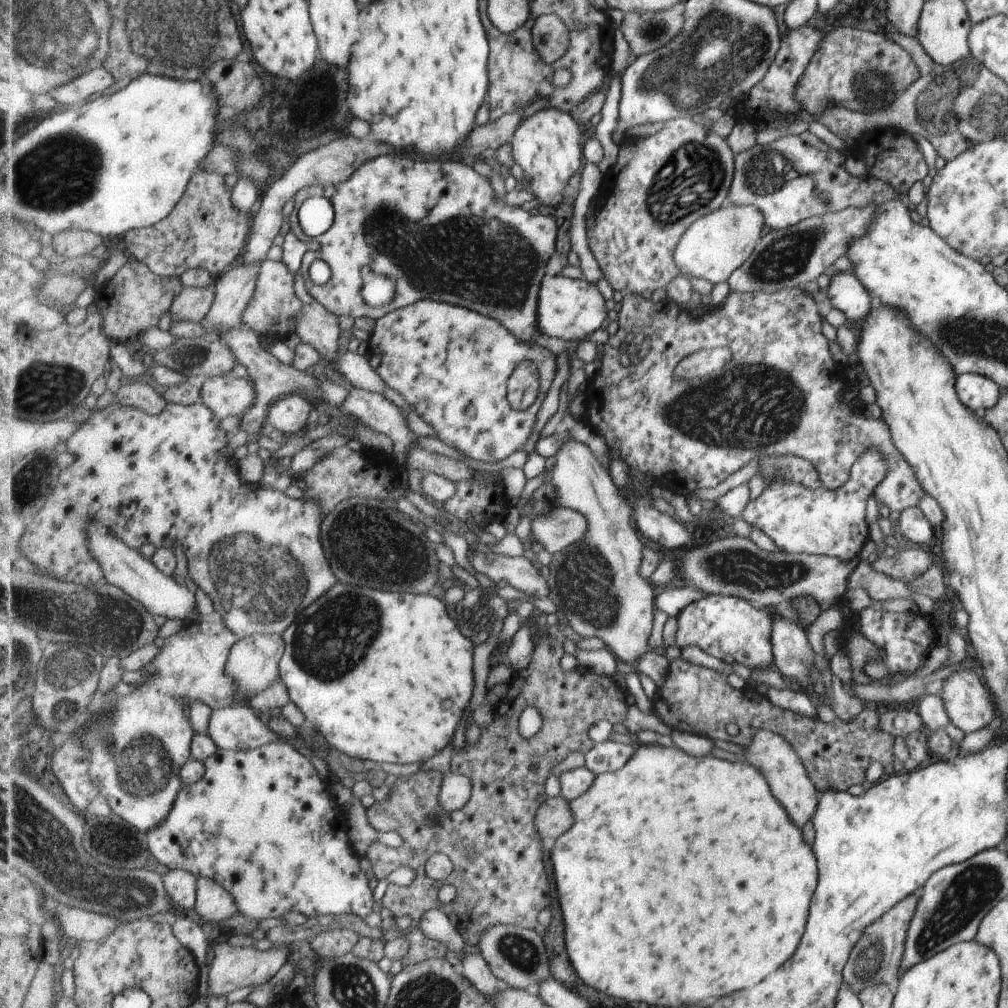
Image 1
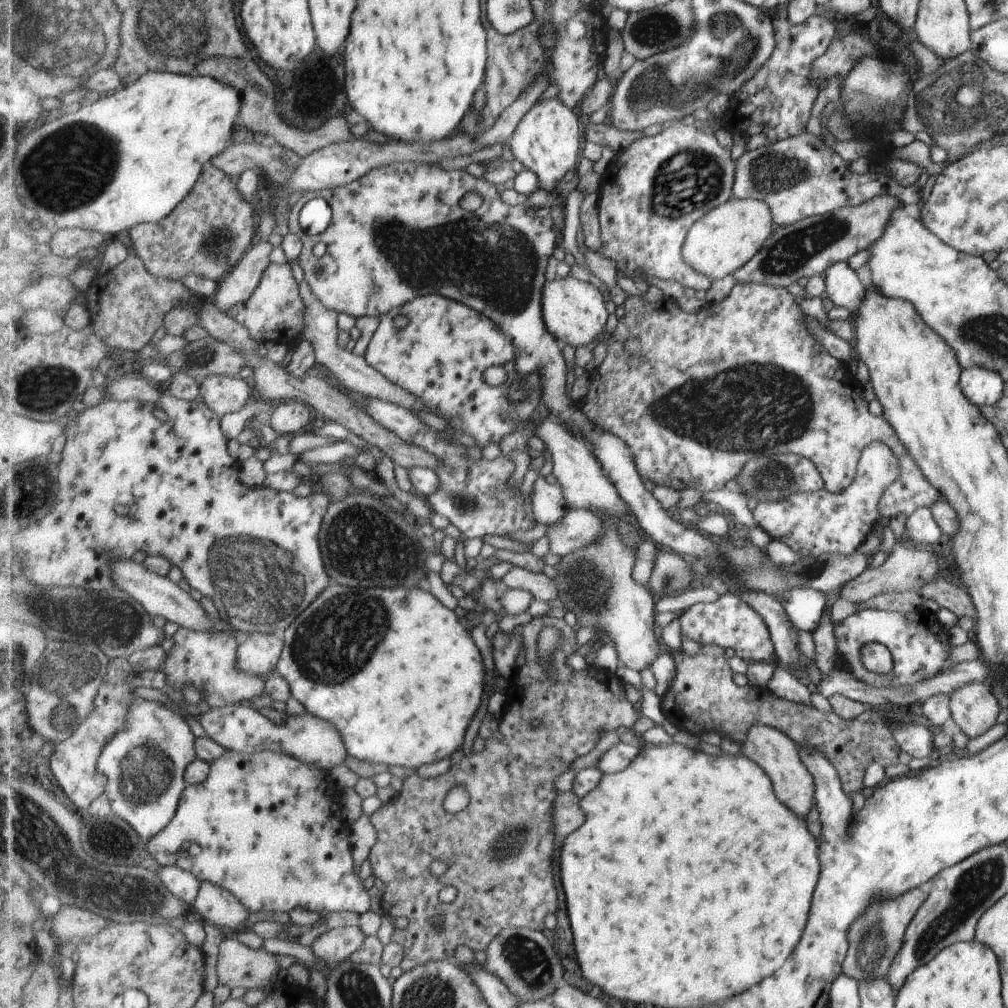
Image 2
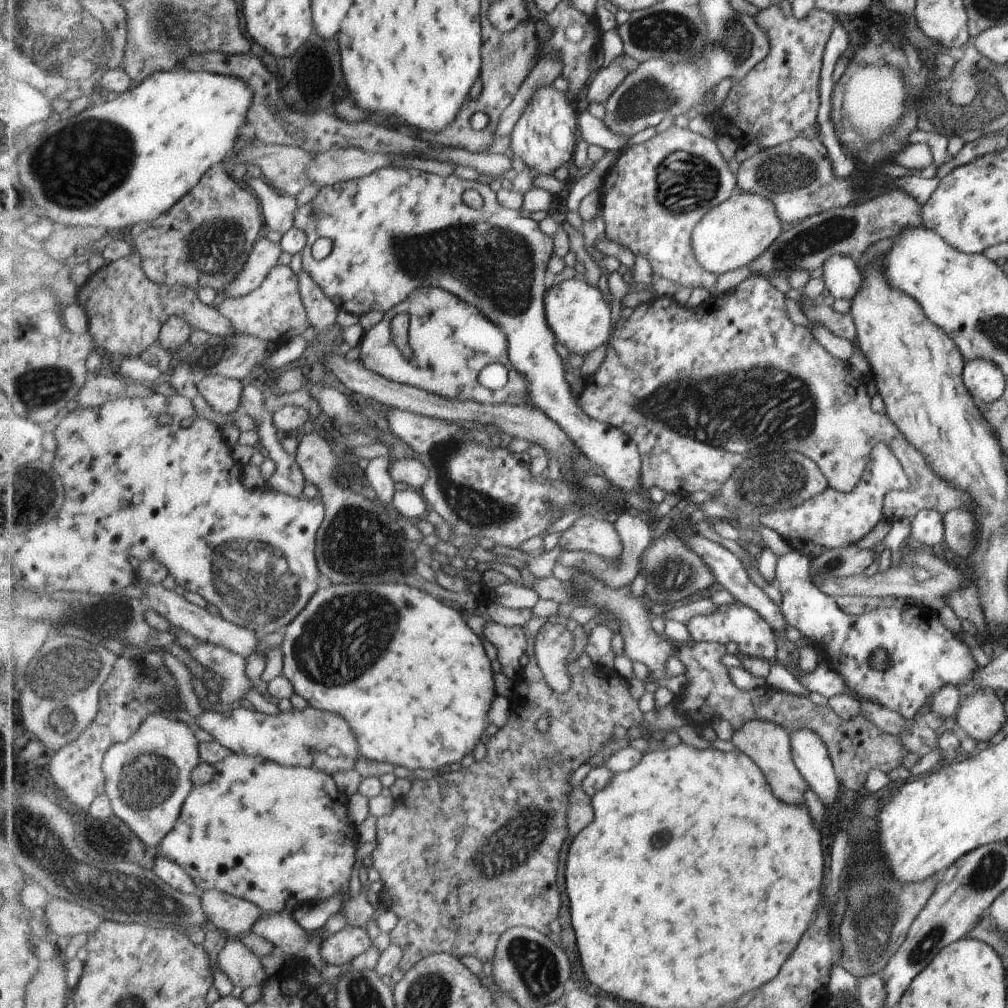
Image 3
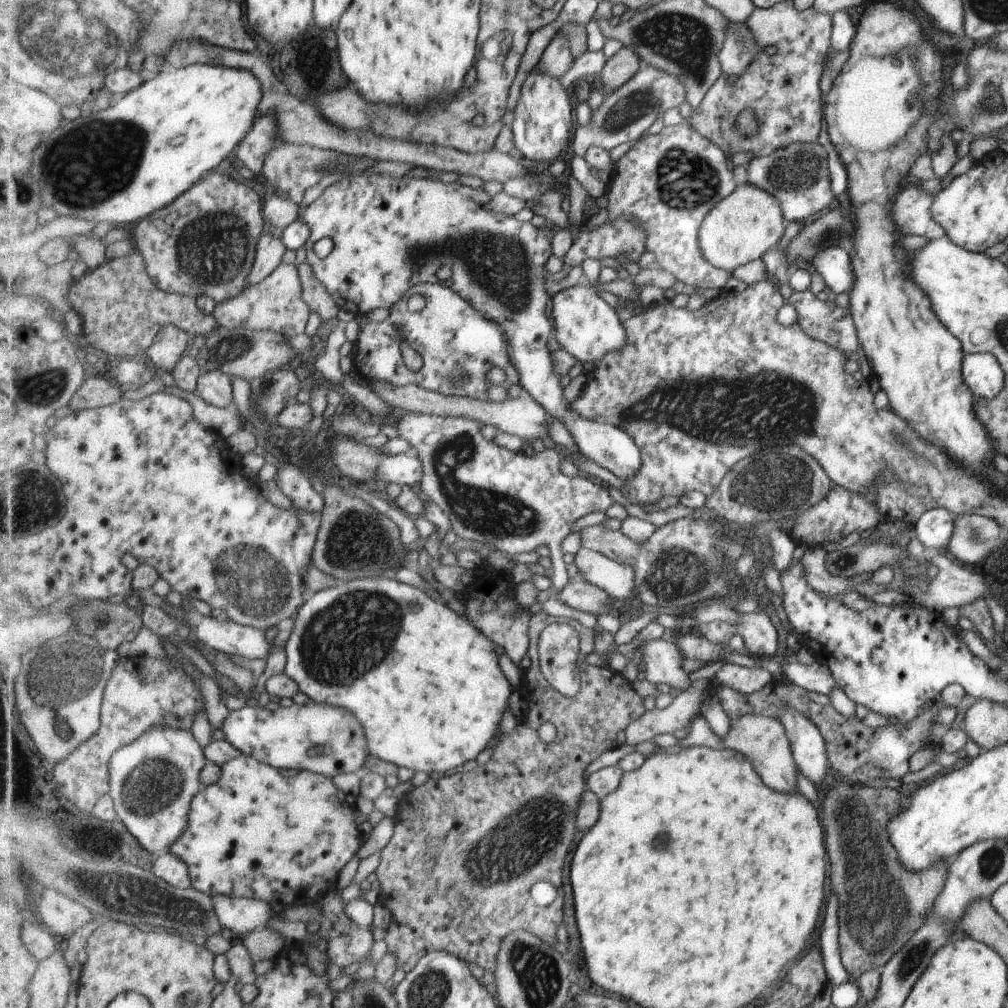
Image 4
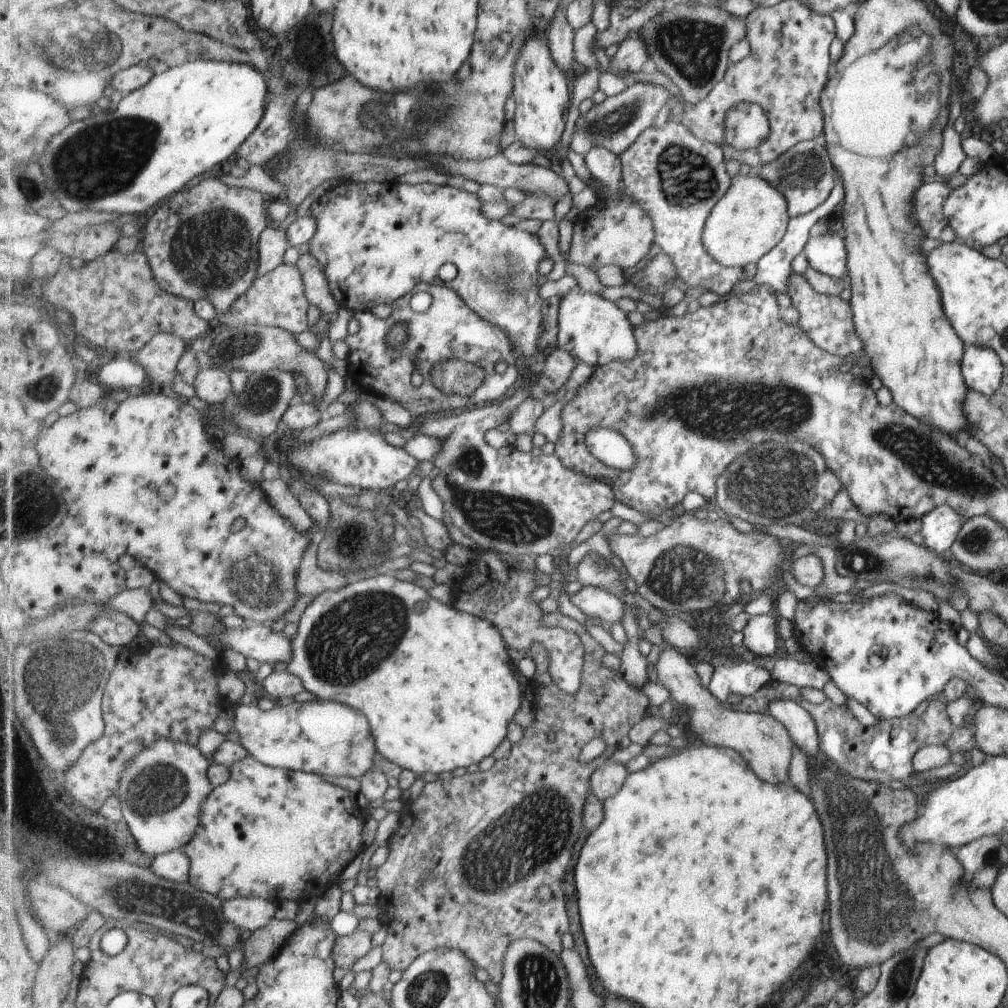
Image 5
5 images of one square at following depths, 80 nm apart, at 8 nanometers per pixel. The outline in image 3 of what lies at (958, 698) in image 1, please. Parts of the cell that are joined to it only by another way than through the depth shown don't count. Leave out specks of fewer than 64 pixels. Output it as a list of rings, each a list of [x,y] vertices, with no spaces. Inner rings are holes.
[[[976,689],[963,696],[955,716],[957,726],[969,738],[987,743],[1005,722],[1003,704],[993,692]]]

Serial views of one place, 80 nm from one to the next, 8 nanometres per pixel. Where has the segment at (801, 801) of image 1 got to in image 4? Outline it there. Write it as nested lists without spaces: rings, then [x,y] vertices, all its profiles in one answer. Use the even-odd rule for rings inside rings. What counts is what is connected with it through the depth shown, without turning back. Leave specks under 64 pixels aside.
[[[745,713],[740,717],[730,720],[725,736],[721,738],[721,746],[737,751],[749,758],[753,766],[757,766],[757,774],[773,786],[774,791],[780,793],[795,793],[795,764],[791,760],[791,743],[788,741],[784,726],[775,718],[765,717],[760,714]]]

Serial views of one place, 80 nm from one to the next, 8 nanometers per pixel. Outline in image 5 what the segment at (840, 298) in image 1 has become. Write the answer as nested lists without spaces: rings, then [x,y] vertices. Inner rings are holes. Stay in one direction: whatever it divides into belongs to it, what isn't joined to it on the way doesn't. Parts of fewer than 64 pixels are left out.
[[[829,229],[817,236],[808,236],[803,247],[808,265],[817,272],[831,277],[845,277],[846,252],[842,238]]]

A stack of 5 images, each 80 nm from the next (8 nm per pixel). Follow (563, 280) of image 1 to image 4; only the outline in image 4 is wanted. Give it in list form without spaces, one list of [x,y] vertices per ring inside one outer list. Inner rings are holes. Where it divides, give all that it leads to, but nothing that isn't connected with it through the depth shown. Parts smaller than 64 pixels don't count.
[[[584,281],[552,297],[550,316],[556,326],[557,342],[581,363],[593,362],[597,366],[608,354],[617,353],[628,346],[624,313],[609,306],[601,295]]]

